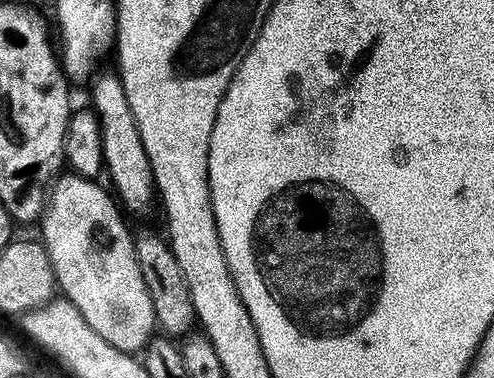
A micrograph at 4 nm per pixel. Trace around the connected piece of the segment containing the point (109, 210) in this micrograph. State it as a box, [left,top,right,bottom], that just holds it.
[40,175,156,354]

